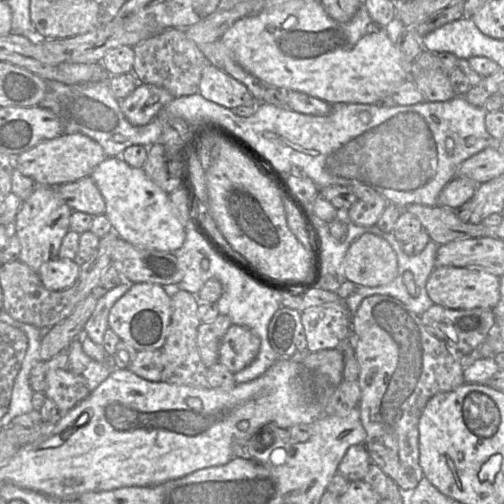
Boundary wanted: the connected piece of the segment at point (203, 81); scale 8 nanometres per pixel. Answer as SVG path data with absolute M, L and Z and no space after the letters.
M209 63L202 70L198 93L206 100L229 109L256 107L257 103L244 84Z

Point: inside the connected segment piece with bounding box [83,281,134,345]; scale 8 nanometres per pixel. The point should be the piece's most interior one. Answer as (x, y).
(96, 326)

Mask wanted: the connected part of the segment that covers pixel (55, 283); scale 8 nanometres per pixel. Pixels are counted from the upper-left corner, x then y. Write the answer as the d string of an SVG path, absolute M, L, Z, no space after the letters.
M56 258L44 263L38 270L43 286L50 291L63 291L71 287L80 272L80 261Z

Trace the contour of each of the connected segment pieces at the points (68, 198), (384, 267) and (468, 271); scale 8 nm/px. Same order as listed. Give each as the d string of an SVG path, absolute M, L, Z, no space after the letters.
M90 176L57 187L63 201L72 209L91 216L105 214L105 201Z
M364 233L350 245L344 257L346 280L357 286L387 285L397 276L397 256L384 239Z
M437 266L428 278L426 292L434 305L447 309L494 309L500 300L500 279L481 269Z

